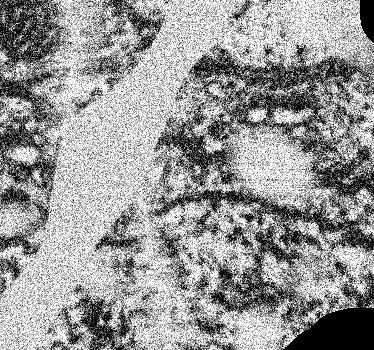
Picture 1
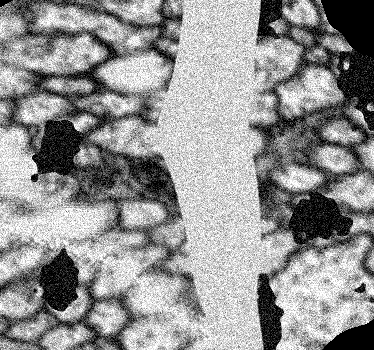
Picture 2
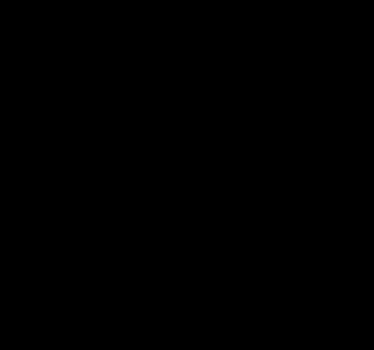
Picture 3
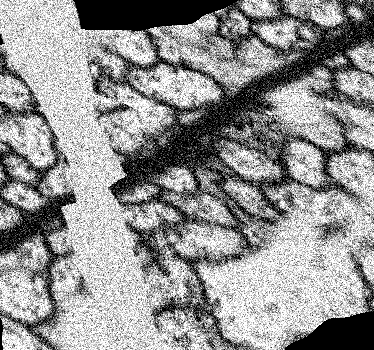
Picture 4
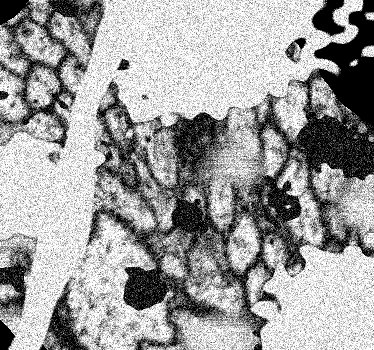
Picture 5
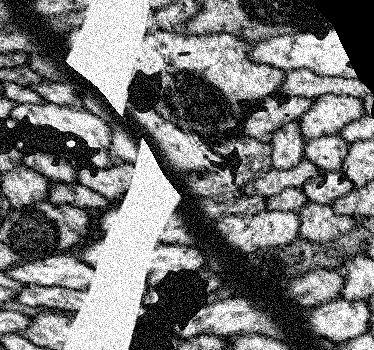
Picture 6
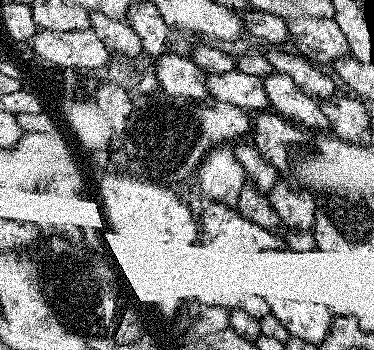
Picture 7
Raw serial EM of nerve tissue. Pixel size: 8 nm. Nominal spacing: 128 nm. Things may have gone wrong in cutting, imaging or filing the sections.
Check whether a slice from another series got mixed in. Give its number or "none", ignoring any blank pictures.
1

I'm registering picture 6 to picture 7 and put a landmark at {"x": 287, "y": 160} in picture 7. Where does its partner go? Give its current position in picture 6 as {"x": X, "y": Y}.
{"x": 61, "y": 226}

